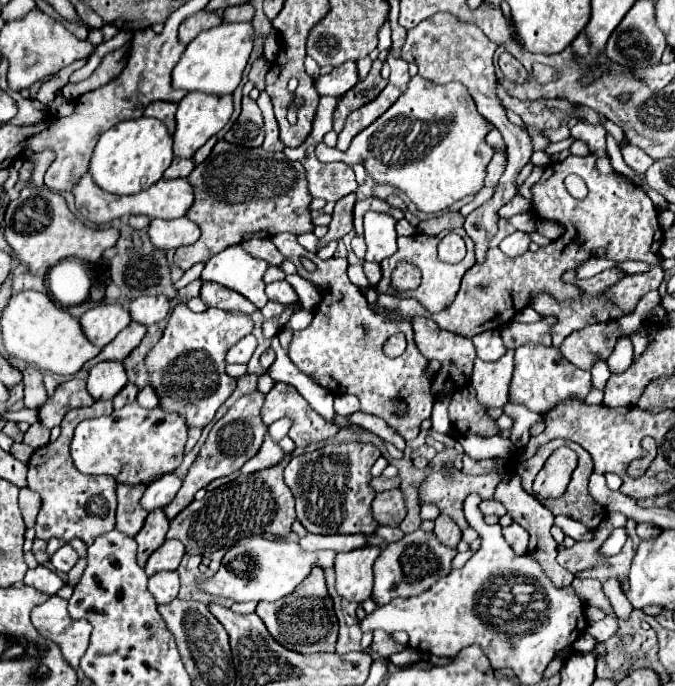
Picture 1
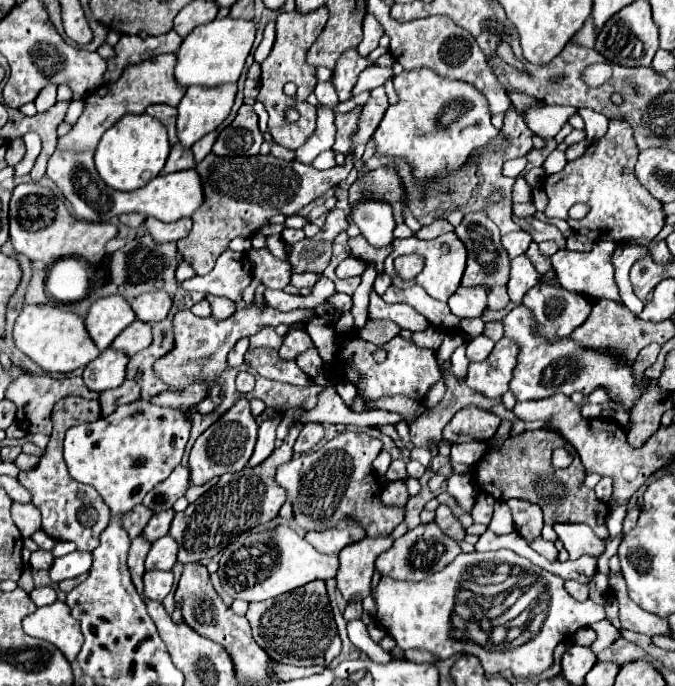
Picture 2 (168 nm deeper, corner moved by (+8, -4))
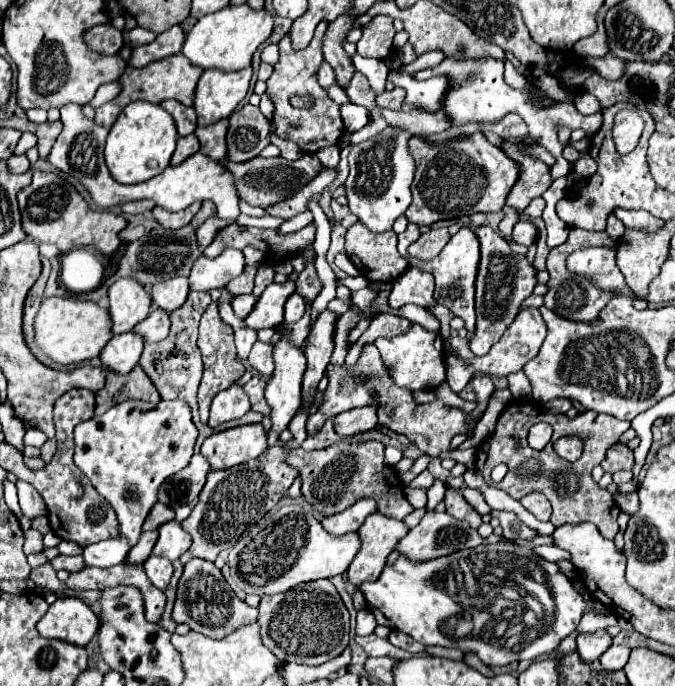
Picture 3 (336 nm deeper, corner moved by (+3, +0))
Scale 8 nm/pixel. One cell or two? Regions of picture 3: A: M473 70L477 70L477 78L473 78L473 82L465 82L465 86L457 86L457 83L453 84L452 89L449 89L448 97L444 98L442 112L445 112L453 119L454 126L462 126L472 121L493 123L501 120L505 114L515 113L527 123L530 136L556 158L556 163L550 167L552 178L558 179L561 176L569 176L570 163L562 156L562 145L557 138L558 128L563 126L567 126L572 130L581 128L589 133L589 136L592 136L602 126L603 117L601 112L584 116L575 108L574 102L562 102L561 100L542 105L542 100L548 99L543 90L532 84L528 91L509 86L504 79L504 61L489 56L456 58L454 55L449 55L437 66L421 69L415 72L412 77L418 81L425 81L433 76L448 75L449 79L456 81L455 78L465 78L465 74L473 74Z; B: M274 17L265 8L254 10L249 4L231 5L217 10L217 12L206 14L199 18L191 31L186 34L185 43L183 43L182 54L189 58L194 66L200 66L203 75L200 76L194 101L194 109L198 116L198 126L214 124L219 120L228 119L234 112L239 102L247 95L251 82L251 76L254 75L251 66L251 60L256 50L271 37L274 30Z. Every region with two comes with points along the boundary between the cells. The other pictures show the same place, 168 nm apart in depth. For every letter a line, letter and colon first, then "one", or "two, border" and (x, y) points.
A: one
B: two, border (250, 66), (233, 71), (218, 68), (207, 68), (203, 71)

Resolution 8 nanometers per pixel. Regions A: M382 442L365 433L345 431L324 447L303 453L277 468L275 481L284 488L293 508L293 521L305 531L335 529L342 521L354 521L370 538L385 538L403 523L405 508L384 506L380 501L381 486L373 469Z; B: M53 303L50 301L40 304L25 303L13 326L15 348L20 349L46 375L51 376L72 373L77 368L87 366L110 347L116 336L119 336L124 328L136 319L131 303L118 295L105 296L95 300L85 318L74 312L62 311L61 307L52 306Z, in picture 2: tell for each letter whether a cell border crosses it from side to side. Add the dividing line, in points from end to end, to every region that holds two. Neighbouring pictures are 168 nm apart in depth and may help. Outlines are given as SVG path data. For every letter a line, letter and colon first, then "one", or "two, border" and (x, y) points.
A: one
B: two, border (83, 318), (84, 328), (88, 337), (101, 352)

